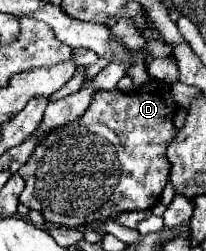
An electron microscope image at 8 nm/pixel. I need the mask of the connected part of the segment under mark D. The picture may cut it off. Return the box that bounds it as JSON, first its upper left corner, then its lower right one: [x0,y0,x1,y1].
[18,79,178,229]

